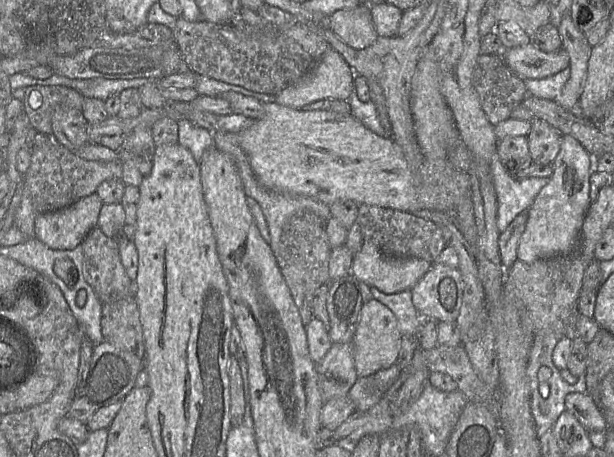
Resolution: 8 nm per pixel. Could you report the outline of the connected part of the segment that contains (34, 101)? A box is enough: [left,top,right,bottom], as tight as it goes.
[23,86,90,151]

